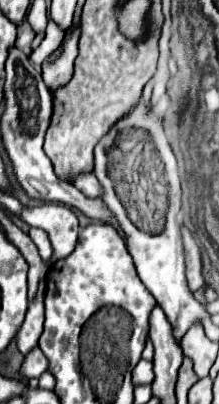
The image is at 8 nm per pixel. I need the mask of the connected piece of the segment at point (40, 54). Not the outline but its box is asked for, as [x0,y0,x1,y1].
[31,21,65,65]

